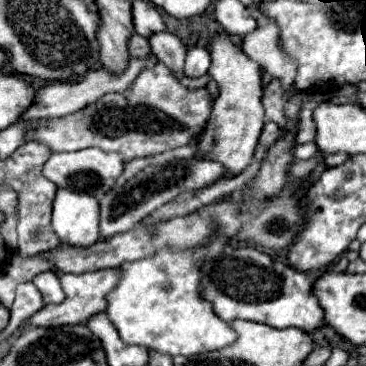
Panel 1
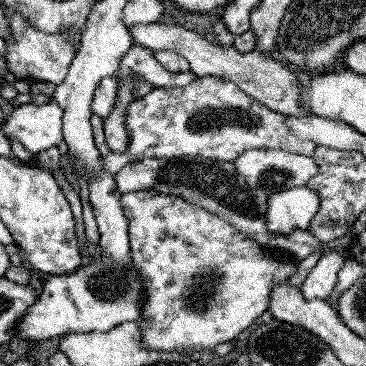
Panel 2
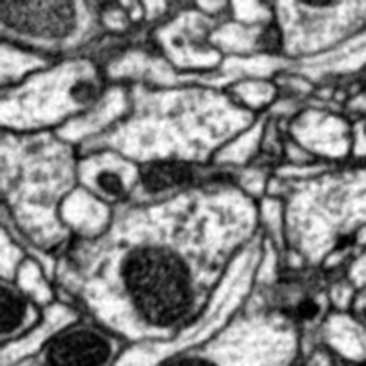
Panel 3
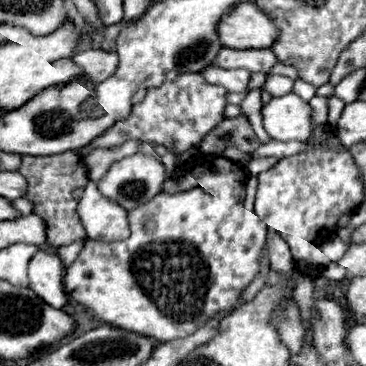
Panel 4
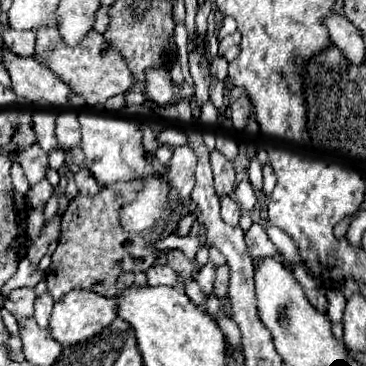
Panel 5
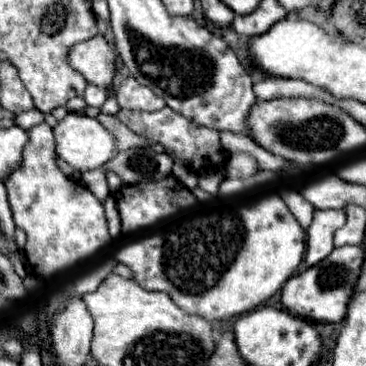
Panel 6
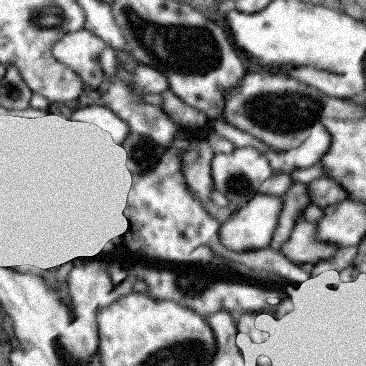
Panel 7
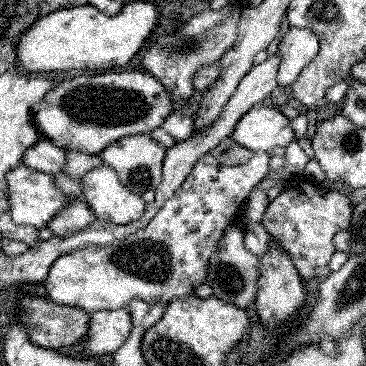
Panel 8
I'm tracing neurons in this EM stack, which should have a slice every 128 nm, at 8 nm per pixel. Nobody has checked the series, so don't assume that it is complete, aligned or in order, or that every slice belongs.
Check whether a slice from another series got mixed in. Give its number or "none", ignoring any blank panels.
5

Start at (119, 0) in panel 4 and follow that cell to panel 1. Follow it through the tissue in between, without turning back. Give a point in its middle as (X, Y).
(147, 20)

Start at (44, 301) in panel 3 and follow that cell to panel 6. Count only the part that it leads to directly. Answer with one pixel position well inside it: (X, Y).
(319, 237)

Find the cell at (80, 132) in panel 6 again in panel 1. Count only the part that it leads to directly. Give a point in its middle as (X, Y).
(346, 128)

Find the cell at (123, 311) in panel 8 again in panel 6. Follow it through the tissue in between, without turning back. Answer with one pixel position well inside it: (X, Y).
(272, 340)

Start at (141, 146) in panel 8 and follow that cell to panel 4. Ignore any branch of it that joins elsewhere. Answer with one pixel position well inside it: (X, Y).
(135, 181)

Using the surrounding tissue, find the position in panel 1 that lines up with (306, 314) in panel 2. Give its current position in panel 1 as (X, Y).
(57, 314)

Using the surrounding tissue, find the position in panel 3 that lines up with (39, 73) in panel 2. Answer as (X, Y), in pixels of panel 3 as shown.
(338, 73)

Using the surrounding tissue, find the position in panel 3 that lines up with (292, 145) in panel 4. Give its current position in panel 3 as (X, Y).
(311, 155)

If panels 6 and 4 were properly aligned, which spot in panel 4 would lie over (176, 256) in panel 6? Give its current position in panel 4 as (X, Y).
(193, 282)

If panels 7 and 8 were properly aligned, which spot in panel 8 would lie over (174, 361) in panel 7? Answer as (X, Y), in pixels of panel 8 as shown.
(183, 363)

